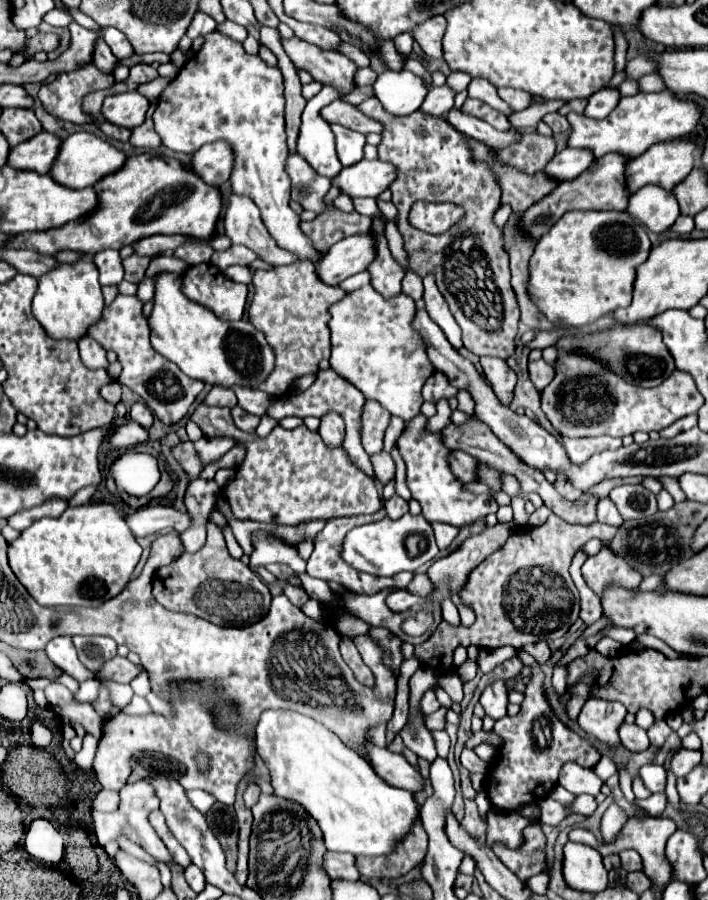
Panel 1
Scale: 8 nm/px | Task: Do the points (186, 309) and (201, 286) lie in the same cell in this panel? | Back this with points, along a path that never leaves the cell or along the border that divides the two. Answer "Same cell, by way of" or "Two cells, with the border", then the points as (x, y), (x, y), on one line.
Two cells, with the border (182, 276), (183, 292), (189, 300), (194, 300), (210, 308), (215, 313), (215, 316), (218, 316), (221, 320), (239, 321), (243, 319)

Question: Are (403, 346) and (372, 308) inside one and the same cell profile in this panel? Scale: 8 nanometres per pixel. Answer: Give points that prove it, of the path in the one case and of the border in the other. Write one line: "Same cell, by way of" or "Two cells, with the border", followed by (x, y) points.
Same cell, by way of (399, 343), (380, 330)

